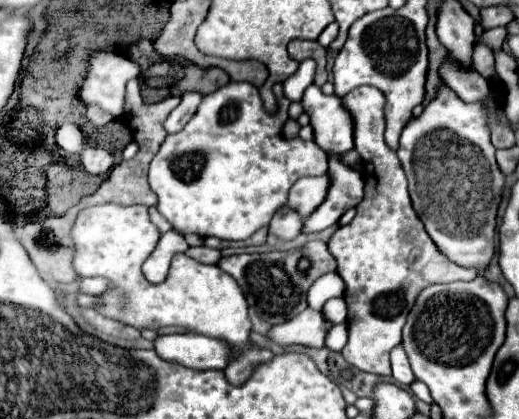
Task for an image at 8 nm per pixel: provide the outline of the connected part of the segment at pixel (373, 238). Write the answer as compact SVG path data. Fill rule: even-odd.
M362 85L352 89L346 97L346 107L350 109L354 117L354 143L356 151L360 153L364 161L364 199L356 207L356 217L340 227L332 239L328 241L330 253L338 261L338 275L346 283L346 303L348 303L348 343L342 349L344 359L366 373L374 375L390 375L390 351L402 343L402 327L406 323L406 315L412 309L416 295L434 283L452 283L452 281L472 281L476 277L474 269L464 269L446 259L432 239L428 239L428 233L424 231L422 221L418 219L410 195L408 195L408 183L404 169L400 165L400 159L396 151L392 151L384 143L384 93L380 93L372 85Z

